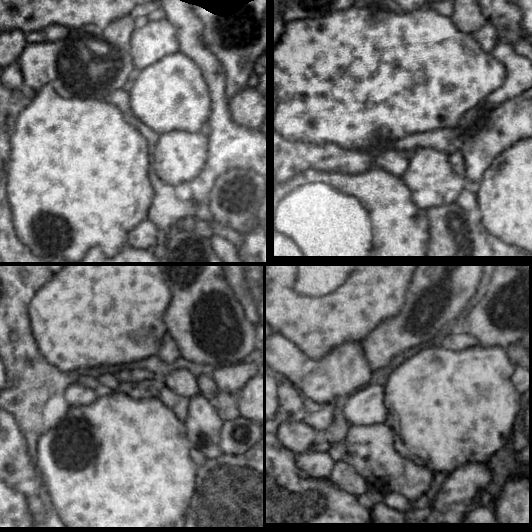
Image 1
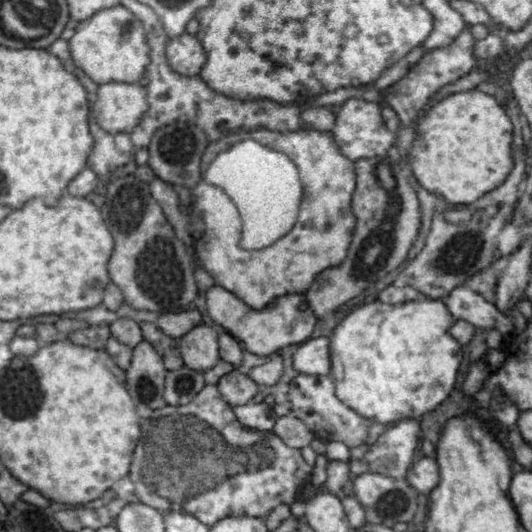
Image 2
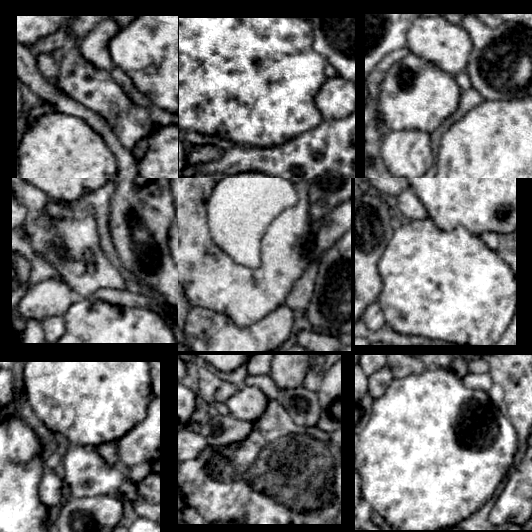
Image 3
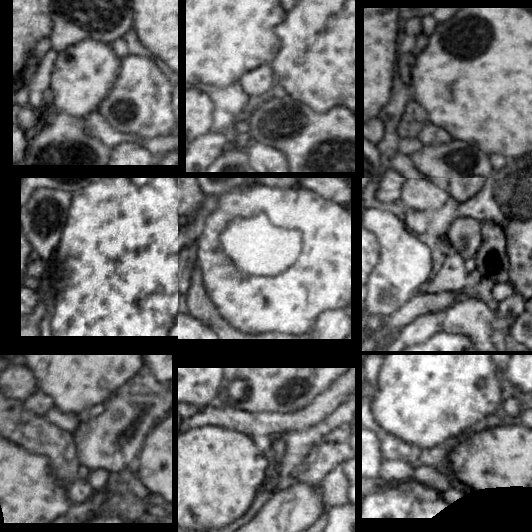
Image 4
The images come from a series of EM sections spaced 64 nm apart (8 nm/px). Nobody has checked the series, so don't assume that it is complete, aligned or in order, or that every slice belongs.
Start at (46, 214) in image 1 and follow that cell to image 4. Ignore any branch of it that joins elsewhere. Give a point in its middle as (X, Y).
(202, 10)

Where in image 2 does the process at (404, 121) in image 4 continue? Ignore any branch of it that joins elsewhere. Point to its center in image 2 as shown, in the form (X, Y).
(96, 338)

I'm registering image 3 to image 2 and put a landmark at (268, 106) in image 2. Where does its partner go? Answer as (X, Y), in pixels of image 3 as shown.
(250, 146)

